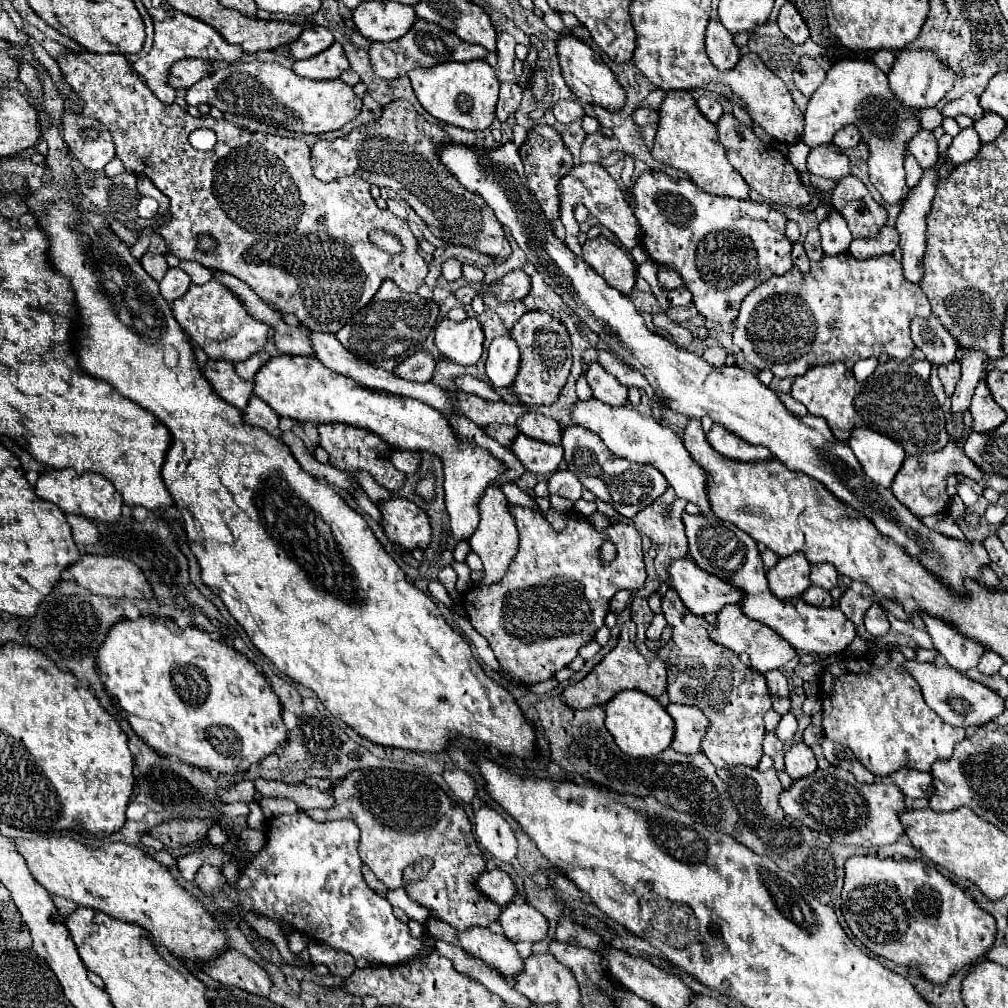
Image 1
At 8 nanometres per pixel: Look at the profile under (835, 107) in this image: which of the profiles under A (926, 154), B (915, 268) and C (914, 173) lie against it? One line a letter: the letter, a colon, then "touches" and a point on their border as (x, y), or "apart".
A: touches (910, 139)
B: touches (906, 196)
C: touches (904, 171)

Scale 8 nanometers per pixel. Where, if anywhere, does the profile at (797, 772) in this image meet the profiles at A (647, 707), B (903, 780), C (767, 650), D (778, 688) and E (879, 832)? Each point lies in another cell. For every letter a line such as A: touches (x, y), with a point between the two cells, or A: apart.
A: apart
B: apart
C: apart
D: apart
E: touches (806, 775)

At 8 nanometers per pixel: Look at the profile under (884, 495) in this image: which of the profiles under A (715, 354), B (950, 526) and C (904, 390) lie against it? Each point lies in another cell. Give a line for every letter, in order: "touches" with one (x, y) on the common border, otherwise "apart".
A: touches (710, 363)
B: touches (942, 533)
C: touches (828, 426)

